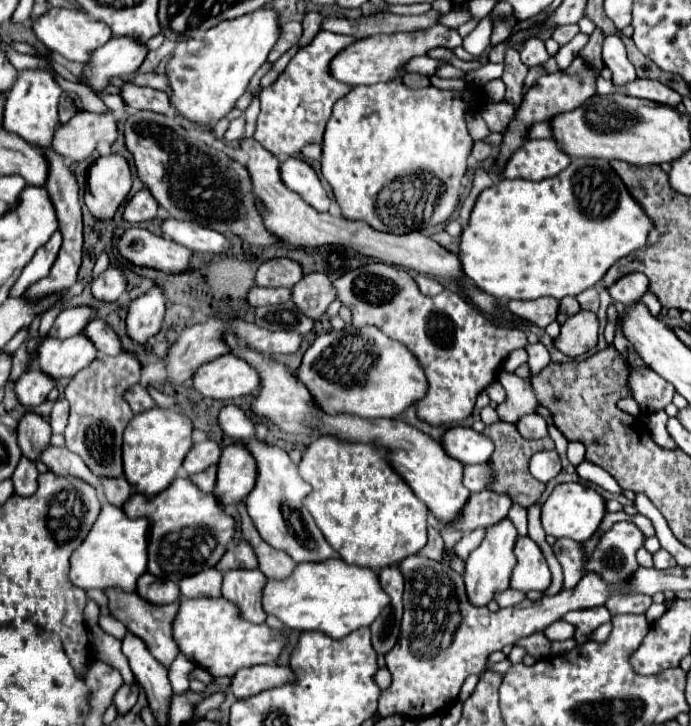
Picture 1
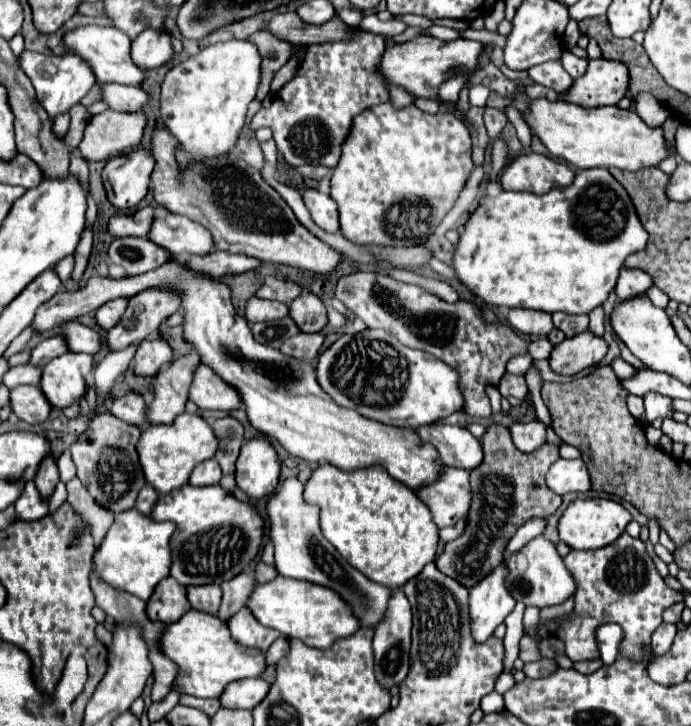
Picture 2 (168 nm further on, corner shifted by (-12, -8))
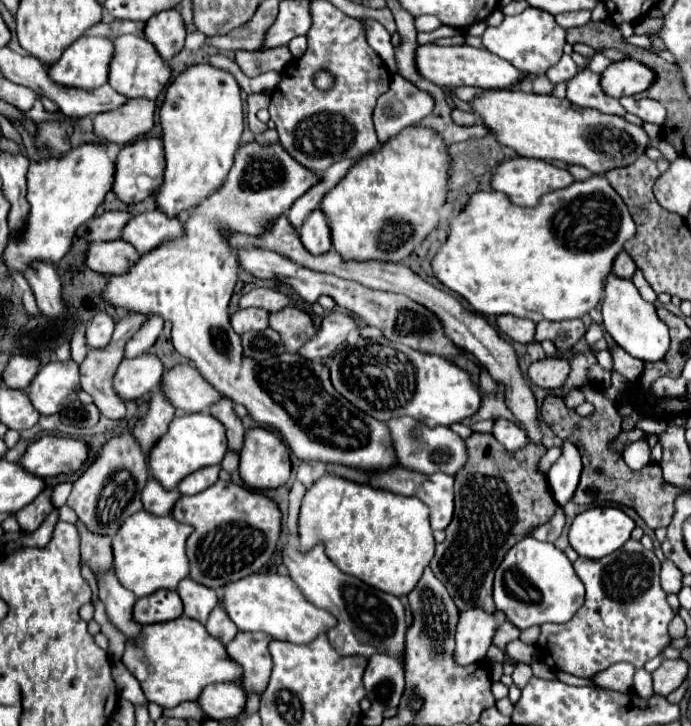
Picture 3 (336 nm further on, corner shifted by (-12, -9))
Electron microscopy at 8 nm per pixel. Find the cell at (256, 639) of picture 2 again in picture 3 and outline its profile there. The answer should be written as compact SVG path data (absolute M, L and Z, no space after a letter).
M238 633L226 647L228 657L242 667L240 685L244 687L246 695L262 695L268 685L272 671L272 657L268 651L270 641L272 639L264 633Z

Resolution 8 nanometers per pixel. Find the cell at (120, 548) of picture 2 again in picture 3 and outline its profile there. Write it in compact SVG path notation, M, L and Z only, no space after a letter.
M148 511L132 515L112 541L114 567L120 583L136 597L150 595L158 589L176 589L176 585L188 577L186 539L192 535L192 527L178 523L174 517L156 517Z

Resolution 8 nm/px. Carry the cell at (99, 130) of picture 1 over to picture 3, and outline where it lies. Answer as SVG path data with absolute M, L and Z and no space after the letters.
M128 99L122 107L94 117L94 133L110 143L128 145L144 137L154 125L156 103L150 99Z

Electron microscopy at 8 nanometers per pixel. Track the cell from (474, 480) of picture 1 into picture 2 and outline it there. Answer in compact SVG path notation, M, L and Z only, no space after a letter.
M446 468L440 480L432 486L424 486L418 496L430 508L438 528L454 526L458 518L468 514L468 506L472 502L470 472Z

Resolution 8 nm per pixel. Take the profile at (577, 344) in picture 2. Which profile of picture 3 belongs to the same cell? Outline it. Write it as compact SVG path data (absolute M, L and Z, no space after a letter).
M562 357L558 359L542 359L528 367L528 379L544 389L558 389L564 385L570 367Z

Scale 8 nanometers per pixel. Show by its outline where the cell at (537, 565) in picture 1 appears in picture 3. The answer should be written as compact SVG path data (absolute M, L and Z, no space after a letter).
M532 537L518 541L496 569L494 579L496 609L520 631L532 625L566 623L584 603L584 585L572 569L570 559L552 543L540 543Z

